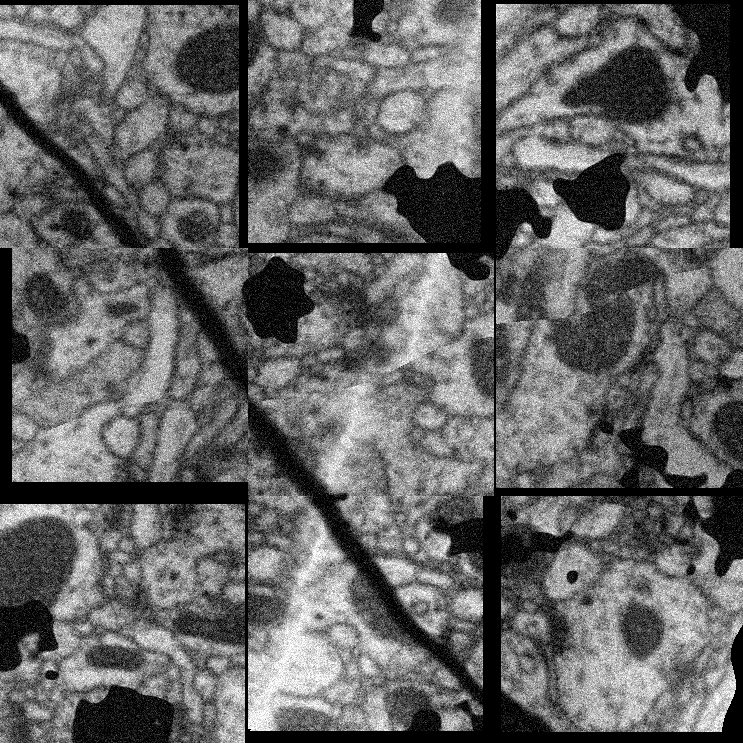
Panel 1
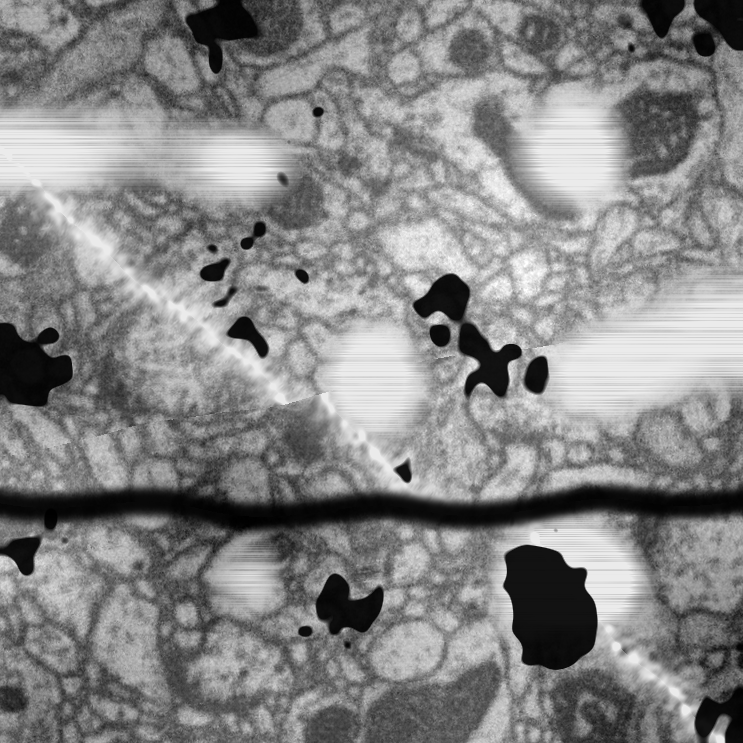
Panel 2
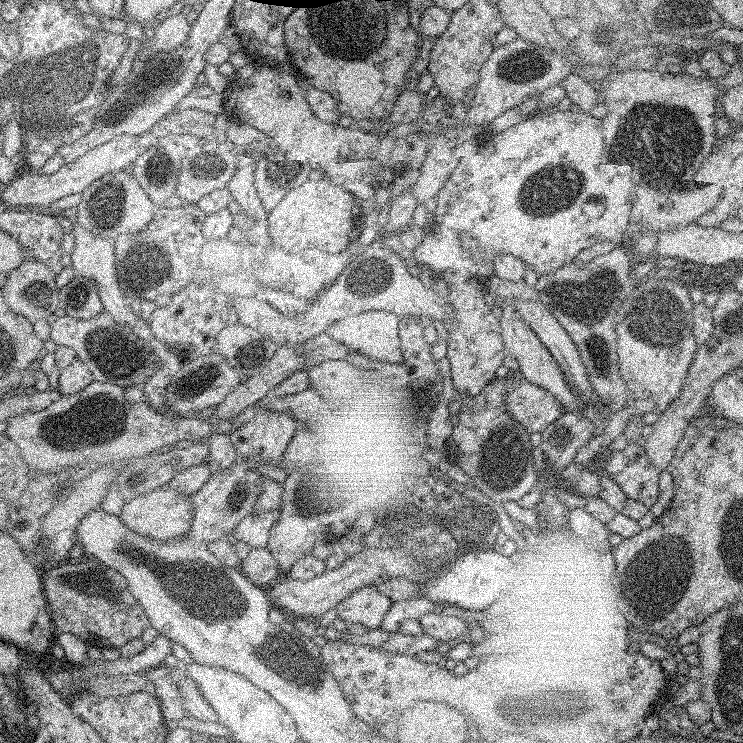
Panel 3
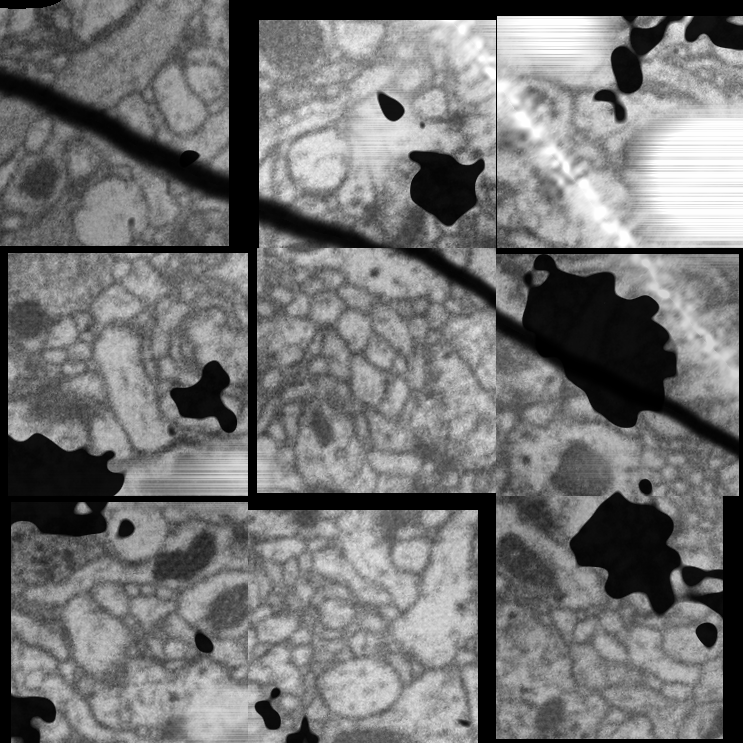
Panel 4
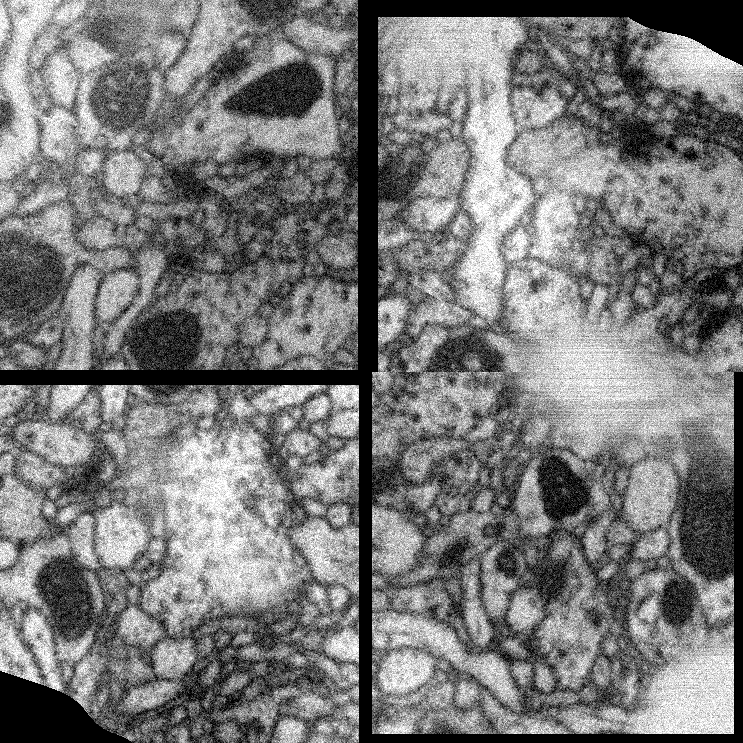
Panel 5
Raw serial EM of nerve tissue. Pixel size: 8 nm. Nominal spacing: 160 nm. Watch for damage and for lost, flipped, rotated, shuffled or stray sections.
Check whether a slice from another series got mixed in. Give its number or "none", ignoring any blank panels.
3

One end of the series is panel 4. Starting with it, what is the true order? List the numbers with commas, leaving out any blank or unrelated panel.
4, 2, 5, 1

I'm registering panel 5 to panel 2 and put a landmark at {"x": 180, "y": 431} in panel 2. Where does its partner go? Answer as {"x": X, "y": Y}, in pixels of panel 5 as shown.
{"x": 293, "y": 594}

